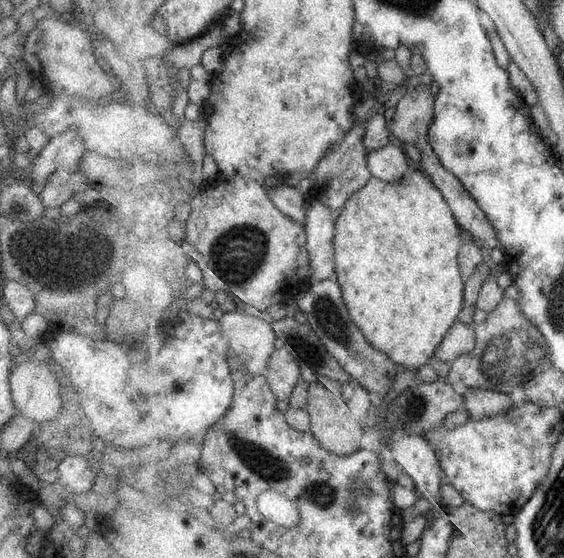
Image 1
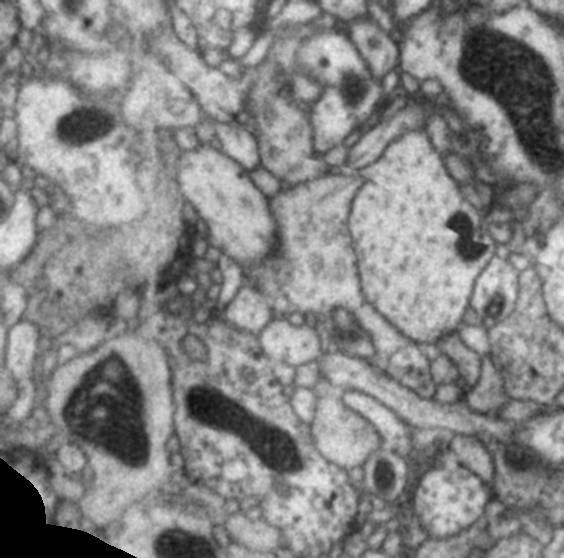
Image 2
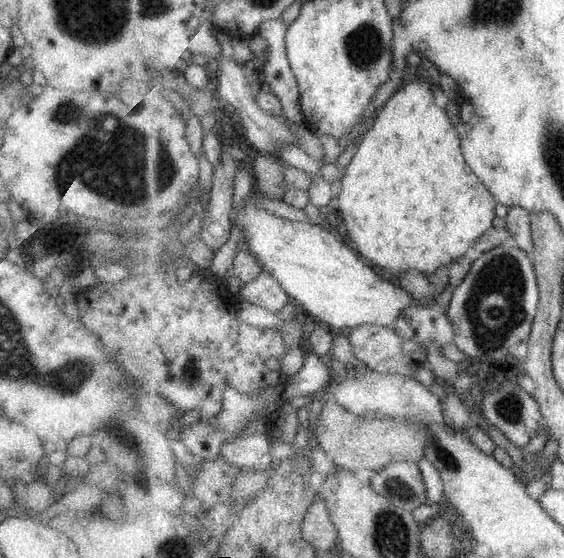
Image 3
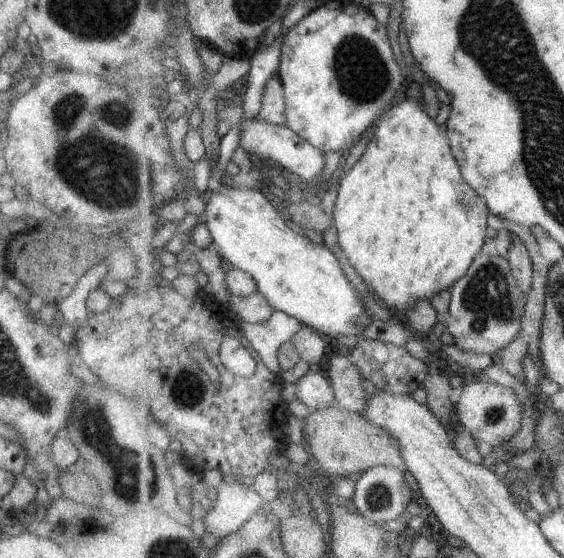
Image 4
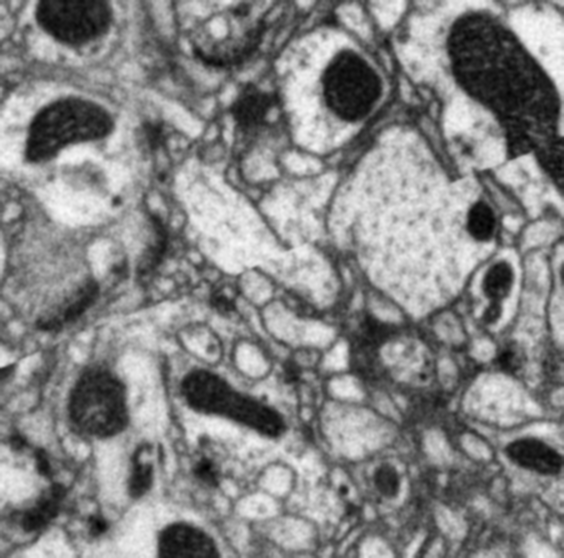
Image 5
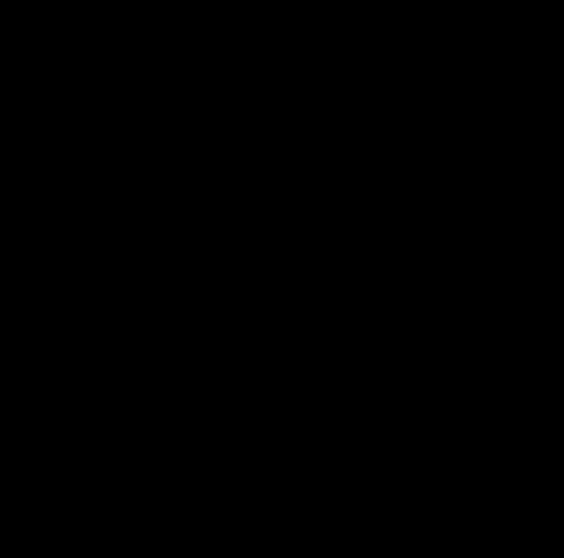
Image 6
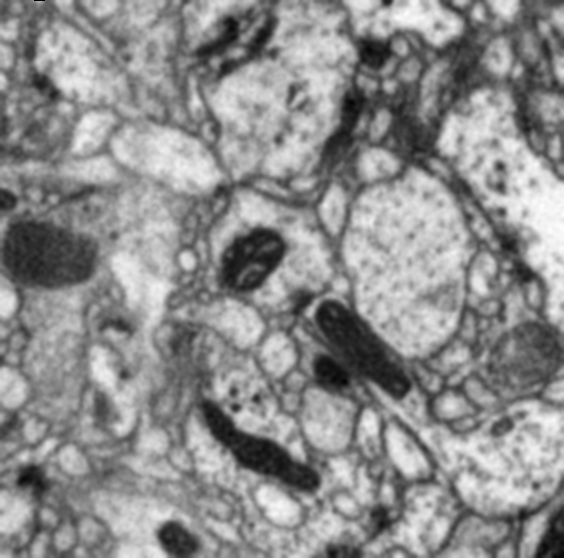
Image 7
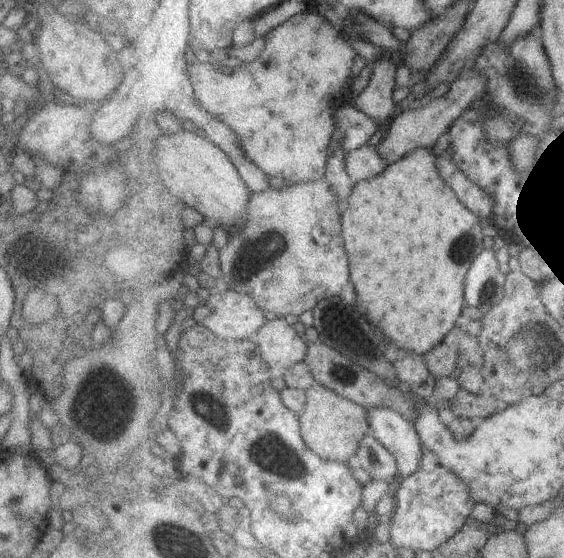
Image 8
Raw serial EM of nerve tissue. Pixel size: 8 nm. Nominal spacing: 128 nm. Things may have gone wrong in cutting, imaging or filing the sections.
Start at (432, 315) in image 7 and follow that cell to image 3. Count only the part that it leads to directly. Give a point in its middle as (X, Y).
(408, 200)

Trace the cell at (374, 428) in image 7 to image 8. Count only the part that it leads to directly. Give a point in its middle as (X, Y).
(372, 455)

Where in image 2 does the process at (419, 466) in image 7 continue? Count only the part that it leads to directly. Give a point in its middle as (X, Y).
(397, 435)

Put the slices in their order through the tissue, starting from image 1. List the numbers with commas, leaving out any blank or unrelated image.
1, 7, 8, 2, 5, 4, 3

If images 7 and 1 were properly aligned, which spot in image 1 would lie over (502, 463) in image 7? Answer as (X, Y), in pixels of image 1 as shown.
(494, 455)

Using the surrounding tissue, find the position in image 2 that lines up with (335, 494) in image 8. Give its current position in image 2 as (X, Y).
(343, 499)

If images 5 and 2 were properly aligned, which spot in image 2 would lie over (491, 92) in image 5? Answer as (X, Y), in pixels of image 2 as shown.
(495, 82)

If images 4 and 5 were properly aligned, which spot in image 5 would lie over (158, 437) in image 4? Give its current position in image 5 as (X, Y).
(170, 432)

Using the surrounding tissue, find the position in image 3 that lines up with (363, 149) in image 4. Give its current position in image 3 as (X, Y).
(371, 139)

